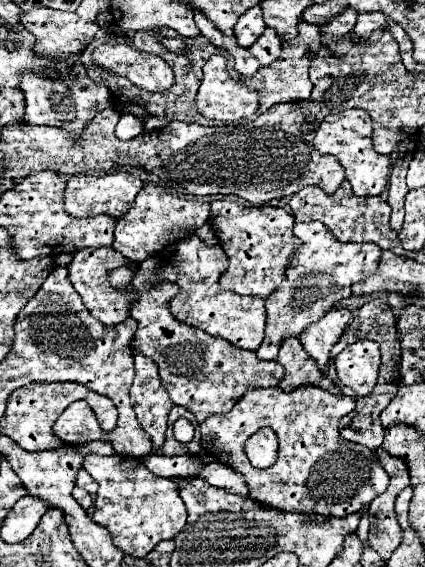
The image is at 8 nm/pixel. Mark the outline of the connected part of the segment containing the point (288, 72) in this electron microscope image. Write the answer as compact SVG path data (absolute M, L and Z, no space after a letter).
M299 22L299 34L295 36L295 40L287 40L281 48L281 54L279 54L279 60L275 60L275 64L269 64L267 68L259 68L255 72L255 76L249 76L245 80L247 86L251 86L253 90L259 92L261 96L261 104L259 104L259 110L250 116L250 120L254 120L257 116L263 114L267 108L271 108L273 104L279 104L279 102L297 102L297 100L307 100L311 96L311 90L313 90L313 84L309 80L309 64L313 60L313 54L315 50L319 50L319 28L315 24L307 24L307 22Z

